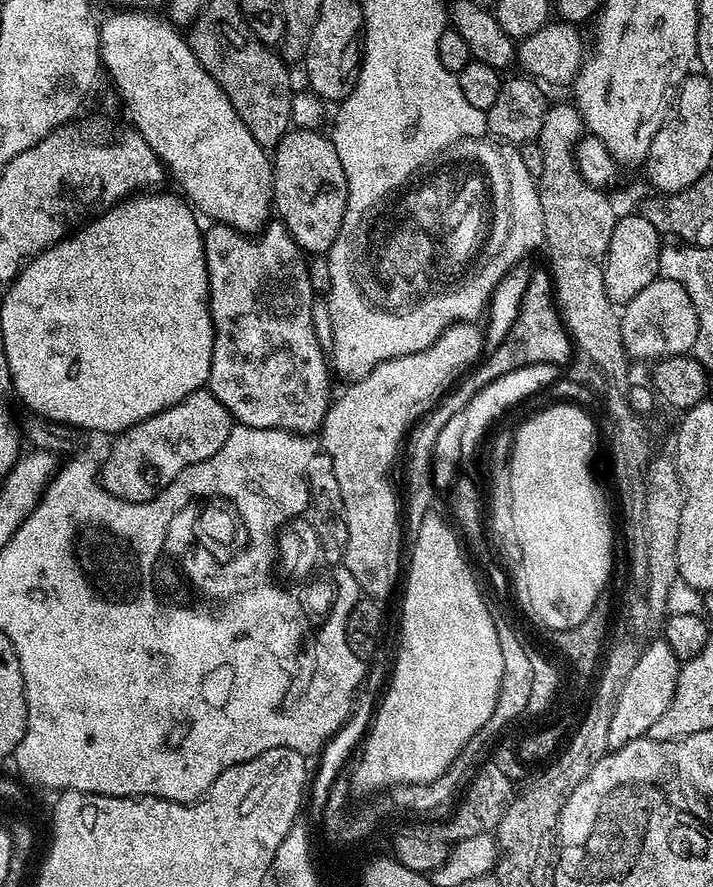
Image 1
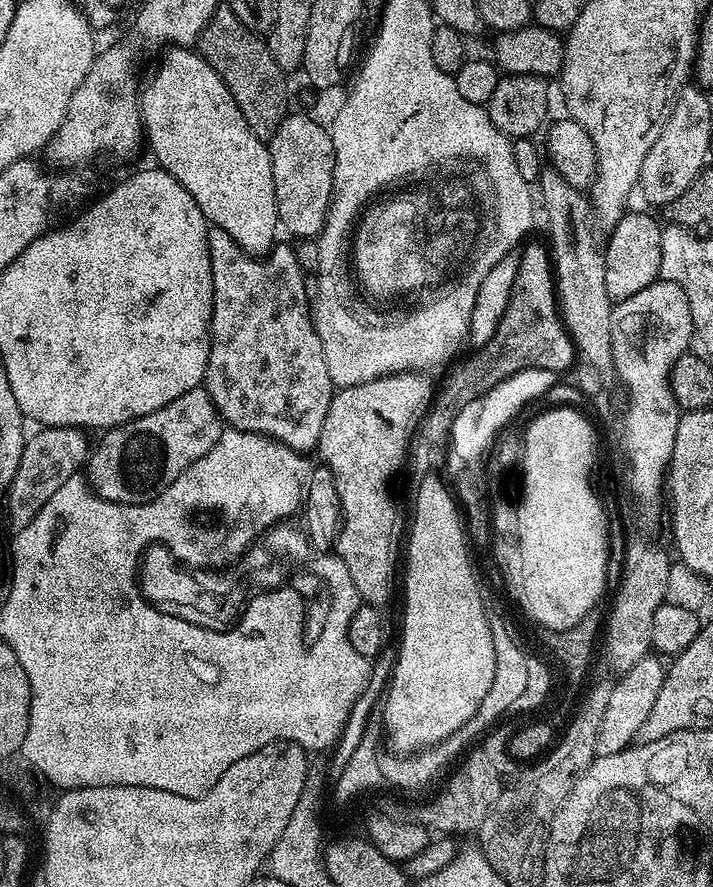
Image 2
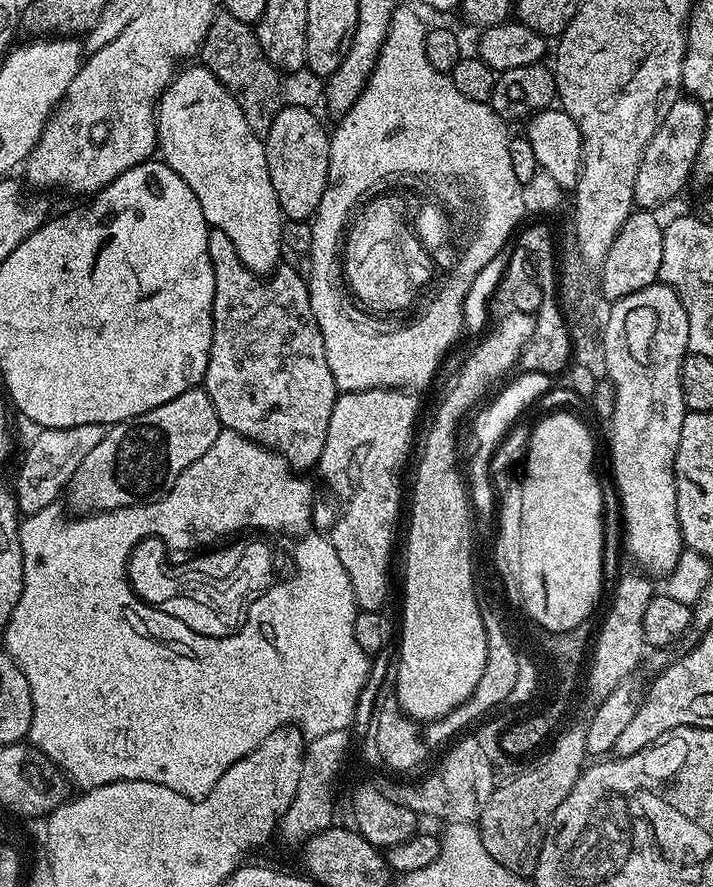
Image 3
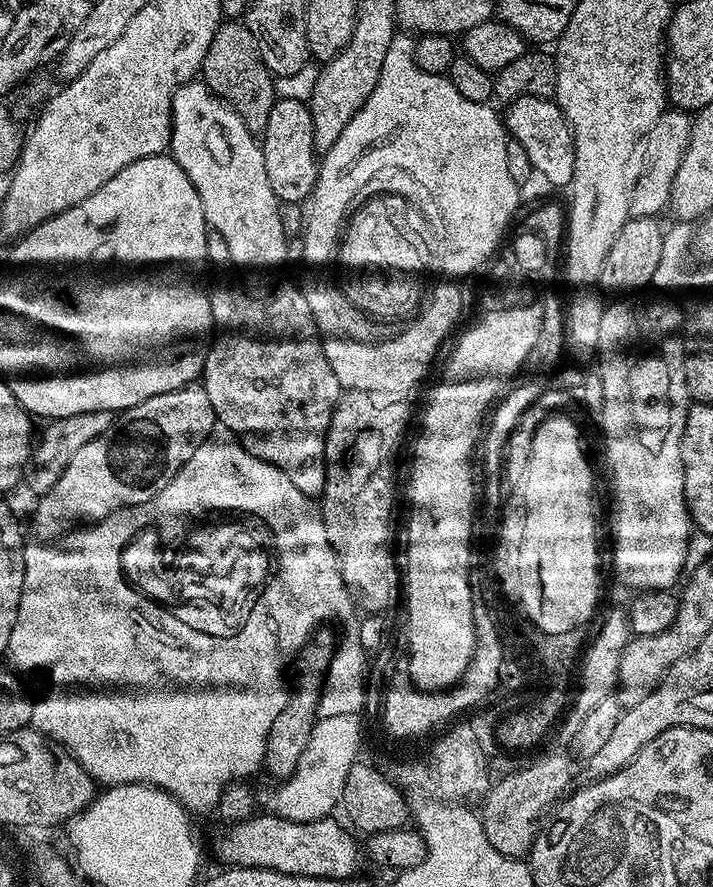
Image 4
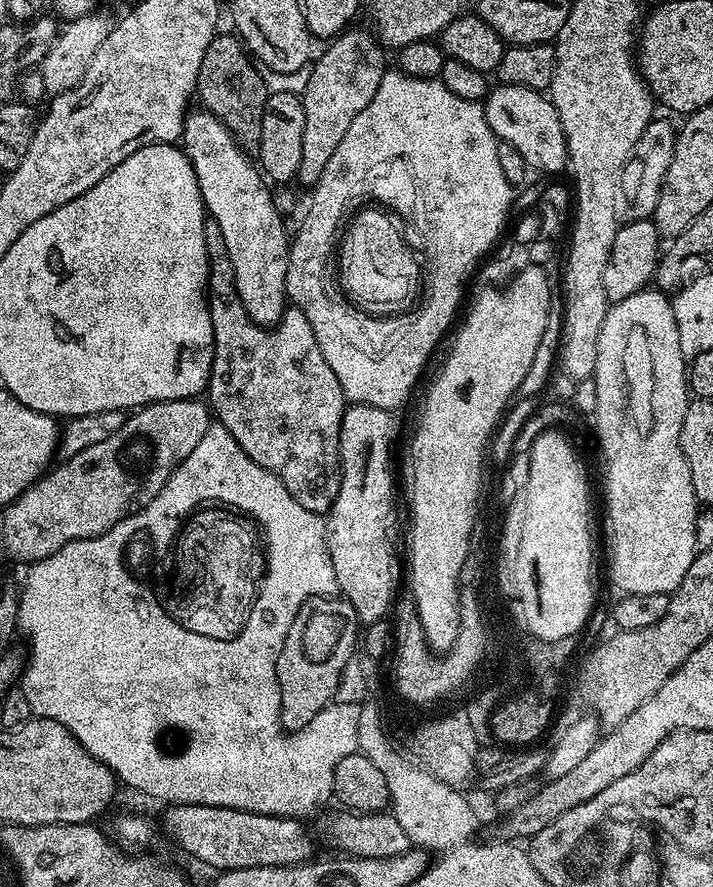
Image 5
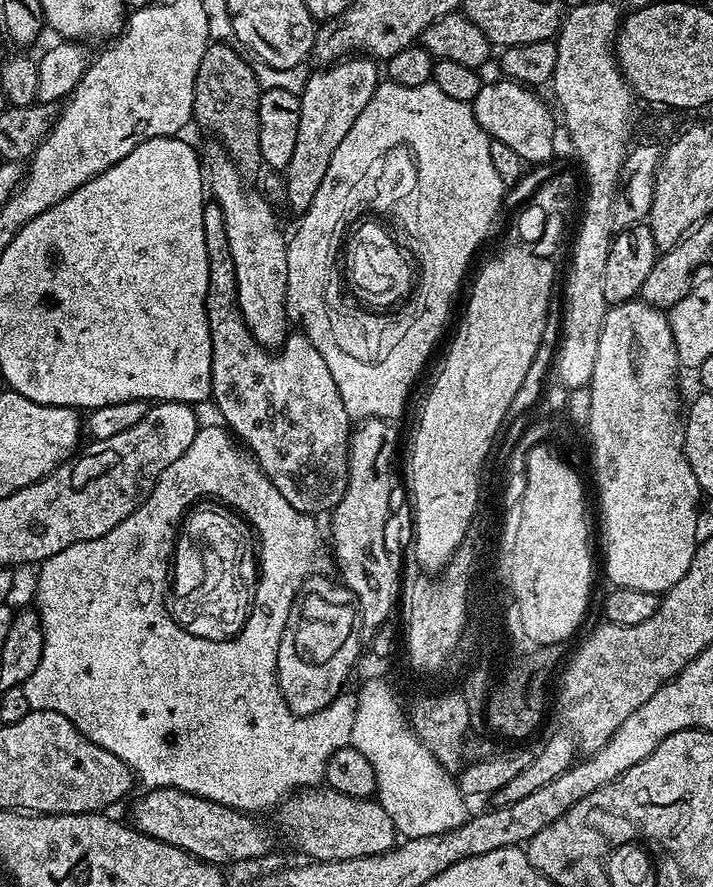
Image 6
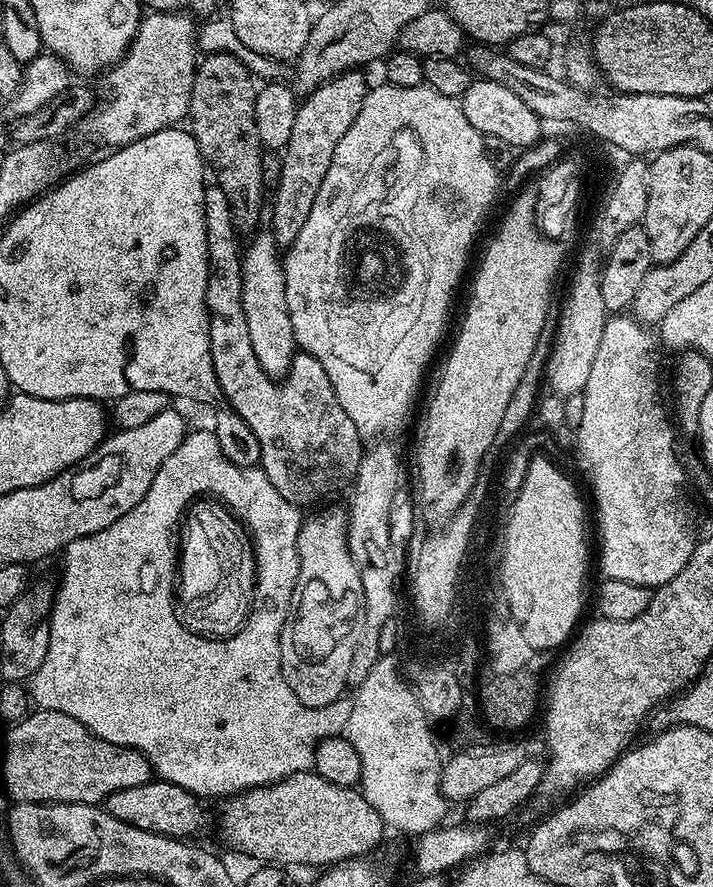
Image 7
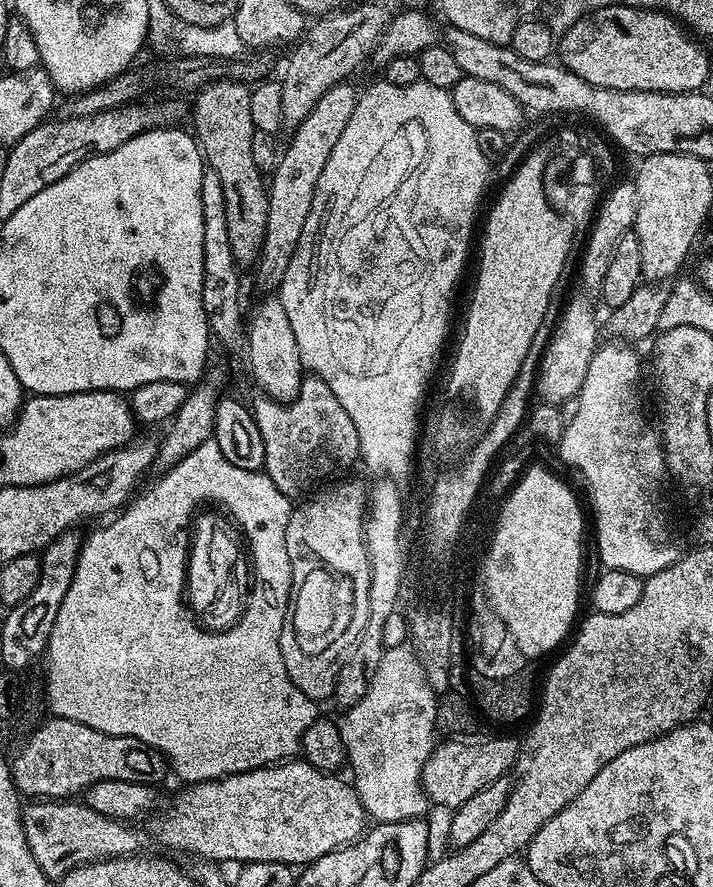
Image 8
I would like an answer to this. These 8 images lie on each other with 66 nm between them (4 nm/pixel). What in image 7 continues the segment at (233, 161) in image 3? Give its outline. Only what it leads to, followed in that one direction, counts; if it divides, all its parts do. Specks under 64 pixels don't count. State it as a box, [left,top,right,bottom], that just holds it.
[240,231,298,378]

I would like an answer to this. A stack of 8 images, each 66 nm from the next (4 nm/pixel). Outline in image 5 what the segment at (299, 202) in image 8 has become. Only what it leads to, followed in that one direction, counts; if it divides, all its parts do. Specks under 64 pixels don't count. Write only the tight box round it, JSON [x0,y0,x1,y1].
[296,27,390,186]

